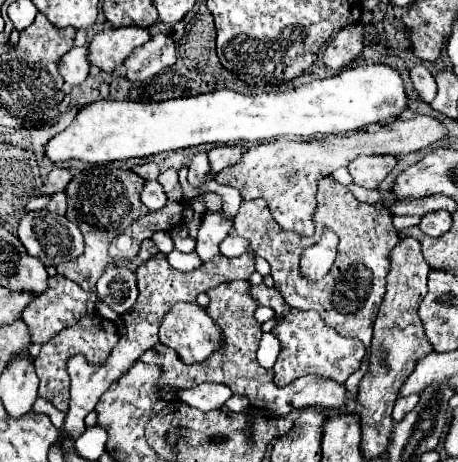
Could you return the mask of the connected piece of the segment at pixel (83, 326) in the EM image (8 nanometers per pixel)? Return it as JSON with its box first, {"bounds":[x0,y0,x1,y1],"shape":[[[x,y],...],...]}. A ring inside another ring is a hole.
{"bounds":[34,315,120,413],"shape":[[[86,315],[86,317],[82,317],[82,321],[74,323],[70,329],[64,329],[56,337],[52,337],[48,343],[42,345],[42,351],[36,357],[36,361],[34,361],[36,375],[40,379],[38,395],[48,399],[58,411],[66,413],[68,401],[70,401],[70,381],[68,381],[70,377],[66,373],[68,357],[76,355],[76,353],[82,353],[88,362],[95,365],[103,364],[108,355],[112,353],[112,349],[118,343],[118,339],[120,339],[120,335],[118,335],[116,325],[112,321],[100,317],[100,315]]]}

